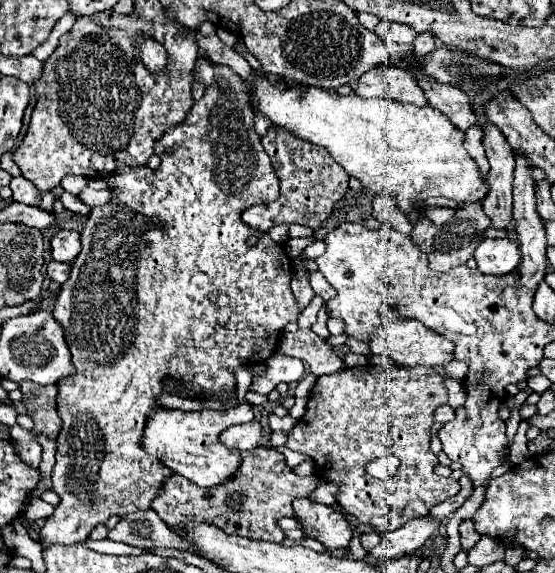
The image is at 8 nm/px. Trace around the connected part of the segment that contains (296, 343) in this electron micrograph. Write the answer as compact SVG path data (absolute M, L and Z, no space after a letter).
M296 331L296 333L282 333L278 337L278 353L298 357L310 365L310 373L316 377L326 373L340 371L342 363L334 355L332 347L326 345L316 333L312 331Z

